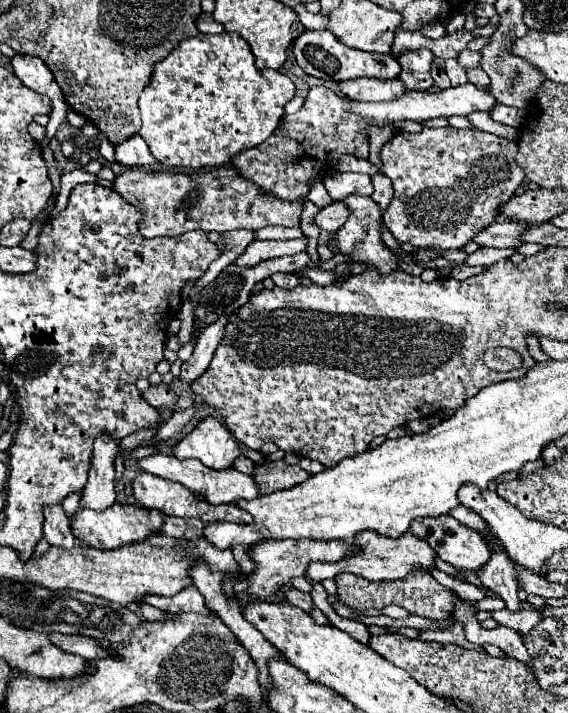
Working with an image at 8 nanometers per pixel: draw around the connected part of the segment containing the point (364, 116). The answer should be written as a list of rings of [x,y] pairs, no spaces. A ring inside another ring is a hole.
[[[471,83],[459,87],[447,87],[443,91],[405,91],[399,99],[381,103],[361,103],[335,95],[331,89],[319,85],[311,87],[303,107],[293,115],[283,115],[281,135],[271,135],[261,145],[245,149],[231,159],[231,167],[237,173],[255,183],[263,193],[277,197],[281,201],[303,203],[309,195],[311,181],[321,177],[333,161],[341,155],[355,155],[359,159],[369,159],[369,129],[385,127],[397,121],[417,121],[425,123],[435,117],[469,115],[473,111],[489,111],[497,105],[497,99]]]

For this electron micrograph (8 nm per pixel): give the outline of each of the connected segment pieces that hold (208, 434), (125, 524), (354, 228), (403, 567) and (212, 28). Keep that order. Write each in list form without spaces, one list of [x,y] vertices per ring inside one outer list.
[[[215,417],[201,419],[191,433],[173,447],[177,459],[199,459],[211,469],[227,469],[241,455],[237,441]]]
[[[115,503],[105,511],[93,511],[93,509],[77,509],[71,517],[69,517],[69,527],[75,539],[85,541],[91,547],[97,549],[117,549],[123,545],[131,545],[135,541],[141,541],[149,535],[153,535],[155,531],[161,529],[161,521],[163,515],[157,513],[157,509],[145,509],[139,505],[121,505]]]
[[[347,197],[345,203],[349,203],[351,215],[335,235],[335,239],[339,243],[339,251],[343,255],[349,255],[351,261],[365,261],[367,267],[375,267],[381,273],[391,273],[393,267],[397,267],[397,257],[385,247],[385,243],[381,239],[379,229],[381,229],[383,215],[381,215],[377,203],[373,203],[373,199],[369,199],[369,197]]]
[[[357,533],[357,537],[353,537],[353,545],[357,547],[355,553],[351,553],[349,557],[343,557],[337,563],[325,563],[325,561],[313,561],[307,565],[305,577],[309,577],[311,581],[323,581],[323,579],[331,579],[337,573],[353,573],[359,575],[363,579],[369,581],[393,581],[393,579],[403,579],[407,577],[413,569],[423,569],[427,571],[429,565],[433,565],[433,549],[429,549],[427,541],[421,541],[419,537],[415,537],[413,533],[403,533],[401,537],[381,537],[375,533]]]
[[[201,13],[201,17],[197,19],[197,27],[199,27],[201,33],[221,33],[221,31],[223,31],[221,23],[217,23],[217,21],[215,21],[211,15],[207,15],[207,13]]]

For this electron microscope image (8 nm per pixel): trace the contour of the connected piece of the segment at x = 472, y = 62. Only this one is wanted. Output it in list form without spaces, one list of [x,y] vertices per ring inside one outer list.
[[[471,49],[461,51],[461,55],[457,57],[457,61],[459,61],[459,63],[461,63],[461,67],[465,67],[465,69],[481,67],[481,55],[479,55],[477,51],[471,51]]]

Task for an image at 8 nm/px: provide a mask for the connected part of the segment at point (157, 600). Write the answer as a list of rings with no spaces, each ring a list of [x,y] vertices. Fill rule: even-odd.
[[[185,587],[185,589],[181,589],[177,595],[173,595],[173,597],[163,597],[163,595],[151,595],[151,597],[145,597],[145,603],[151,603],[153,607],[157,607],[157,609],[161,609],[161,611],[171,611],[171,613],[179,613],[179,611],[193,611],[193,613],[201,613],[201,615],[209,615],[209,617],[213,617],[211,613],[209,613],[209,609],[207,609],[207,605],[205,605],[205,599],[201,597],[201,593],[197,593],[197,589],[193,589],[193,587]]]

